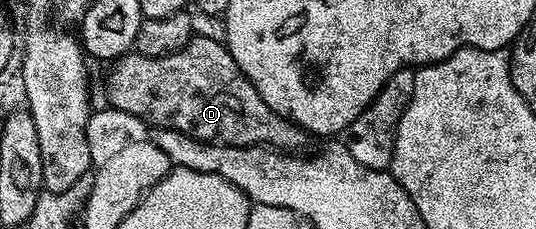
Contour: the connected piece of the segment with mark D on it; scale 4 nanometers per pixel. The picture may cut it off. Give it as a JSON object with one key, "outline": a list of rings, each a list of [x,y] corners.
{"outline":[[[193,36],[184,48],[165,57],[147,57],[129,51],[123,57],[115,58],[112,67],[108,73],[107,104],[113,109],[140,118],[157,130],[173,129],[197,137],[200,141],[215,141],[221,145],[263,145],[276,151],[300,151],[310,141],[309,134],[300,126],[293,125],[291,121],[278,115],[278,111],[266,107],[266,99],[262,99],[254,83],[246,79],[223,41]]]}

